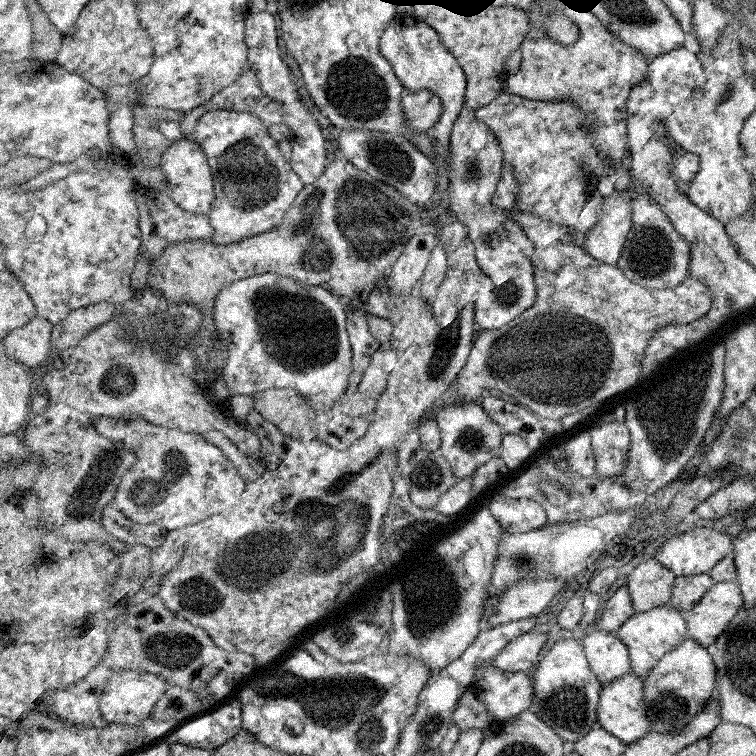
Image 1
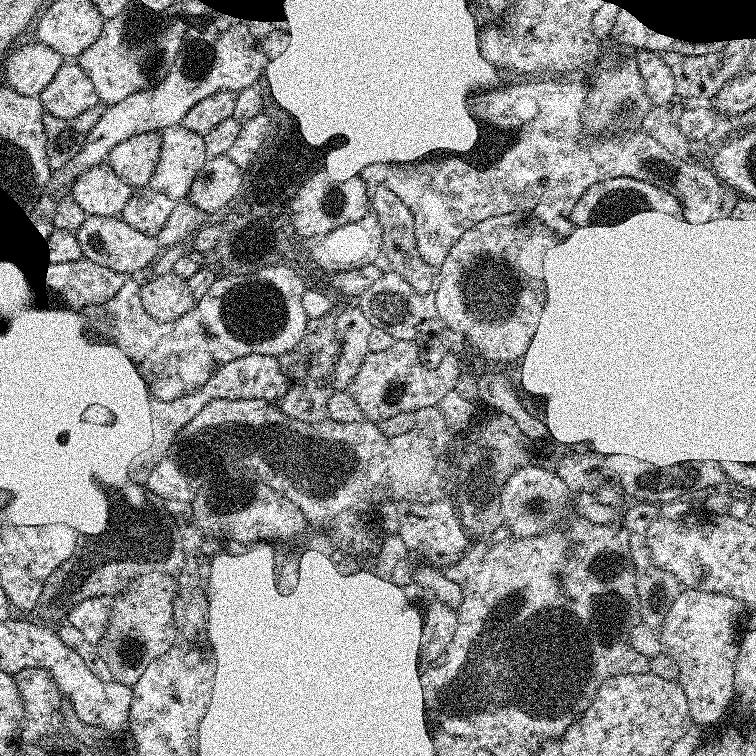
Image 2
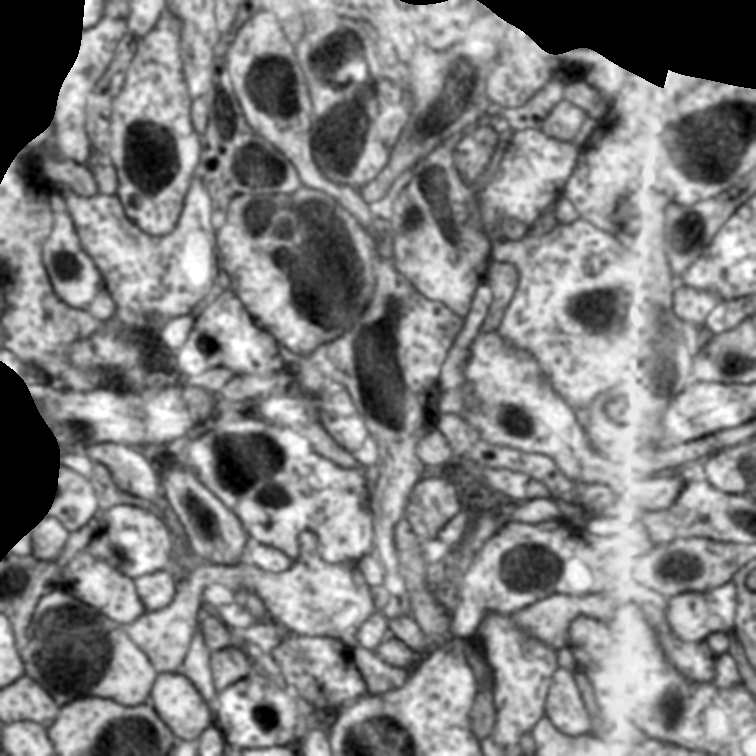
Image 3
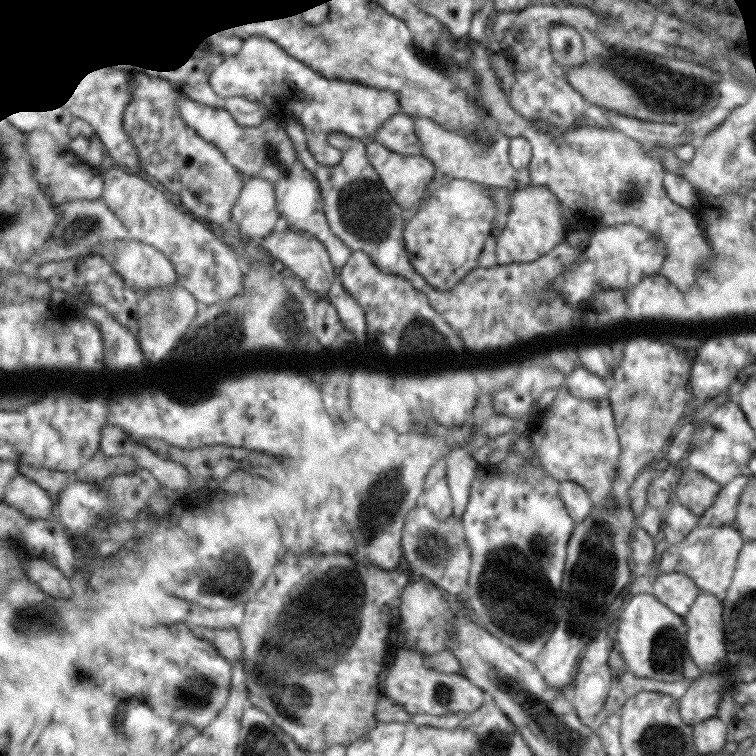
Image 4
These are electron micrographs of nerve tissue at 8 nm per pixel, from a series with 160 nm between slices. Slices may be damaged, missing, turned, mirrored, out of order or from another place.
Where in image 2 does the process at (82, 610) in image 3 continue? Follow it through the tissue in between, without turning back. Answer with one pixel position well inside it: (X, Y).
(134, 157)

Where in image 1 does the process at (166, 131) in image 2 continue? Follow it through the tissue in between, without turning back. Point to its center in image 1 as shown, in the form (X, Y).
(651, 636)

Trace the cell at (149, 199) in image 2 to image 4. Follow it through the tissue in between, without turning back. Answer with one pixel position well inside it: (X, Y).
(679, 590)

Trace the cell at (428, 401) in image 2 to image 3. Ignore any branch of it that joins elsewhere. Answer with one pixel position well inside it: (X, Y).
(432, 503)

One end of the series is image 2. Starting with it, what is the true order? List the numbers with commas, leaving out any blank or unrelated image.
2, 1, 4, 3

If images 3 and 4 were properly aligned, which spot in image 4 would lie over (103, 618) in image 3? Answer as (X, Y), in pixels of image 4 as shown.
(727, 621)

